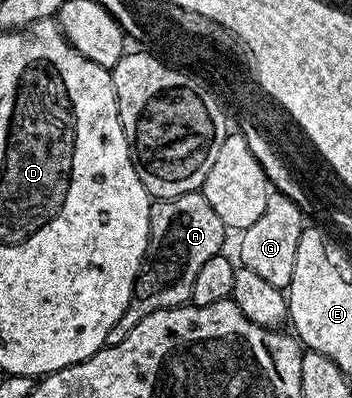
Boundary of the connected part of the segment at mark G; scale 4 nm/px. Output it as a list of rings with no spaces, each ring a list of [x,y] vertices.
[[[278,190],[269,193],[262,217],[258,217],[258,221],[254,221],[254,225],[250,225],[239,236],[239,262],[258,273],[258,277],[270,281],[270,285],[287,289],[294,273],[294,253],[298,253],[298,237],[302,237],[306,226],[306,220],[300,215],[303,215],[302,208],[290,197],[284,196]]]

